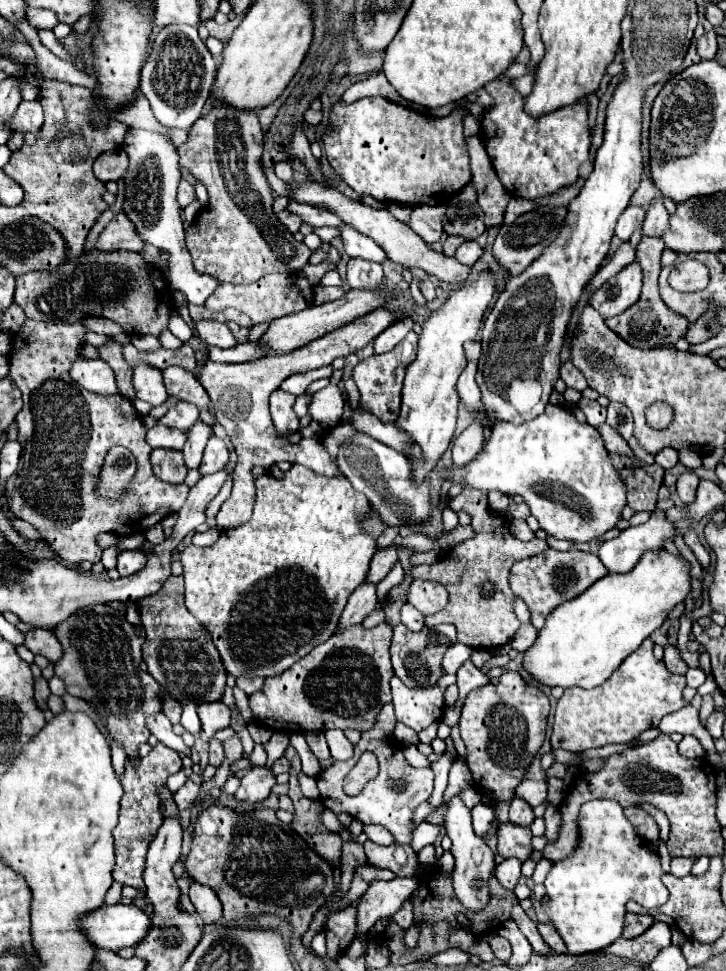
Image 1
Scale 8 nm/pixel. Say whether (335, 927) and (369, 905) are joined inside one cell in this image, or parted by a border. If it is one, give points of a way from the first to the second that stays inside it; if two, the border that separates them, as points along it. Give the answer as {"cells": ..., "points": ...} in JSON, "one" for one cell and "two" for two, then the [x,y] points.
{"cells":"two","points":[[344,954],[345,951],[348,949],[348,946],[350,946],[350,944],[352,943],[352,940],[355,940],[357,934],[357,915],[360,898]]}

